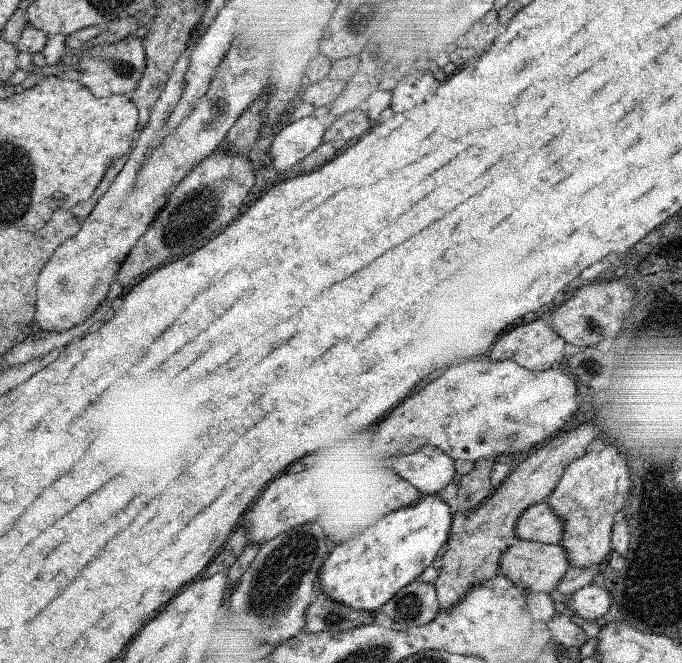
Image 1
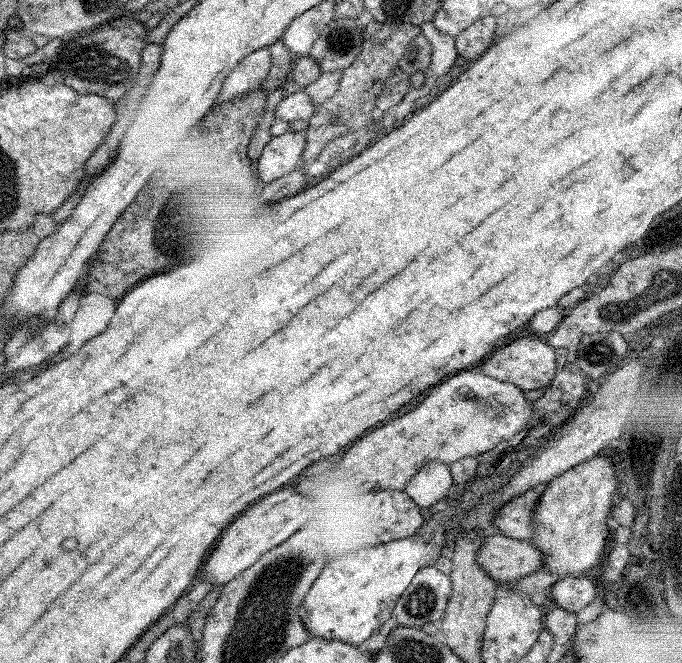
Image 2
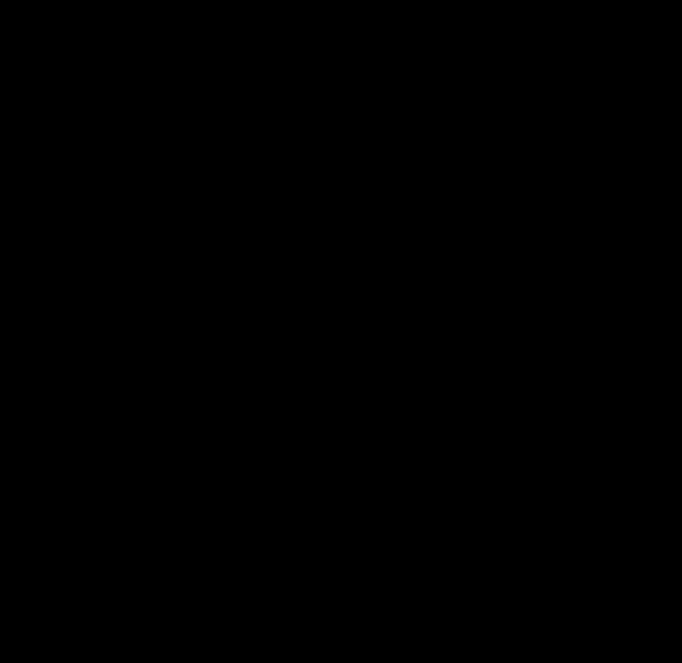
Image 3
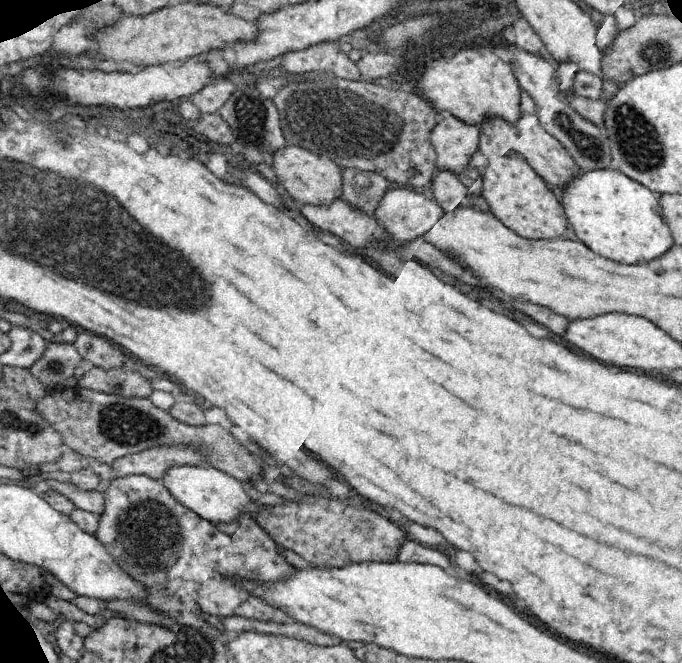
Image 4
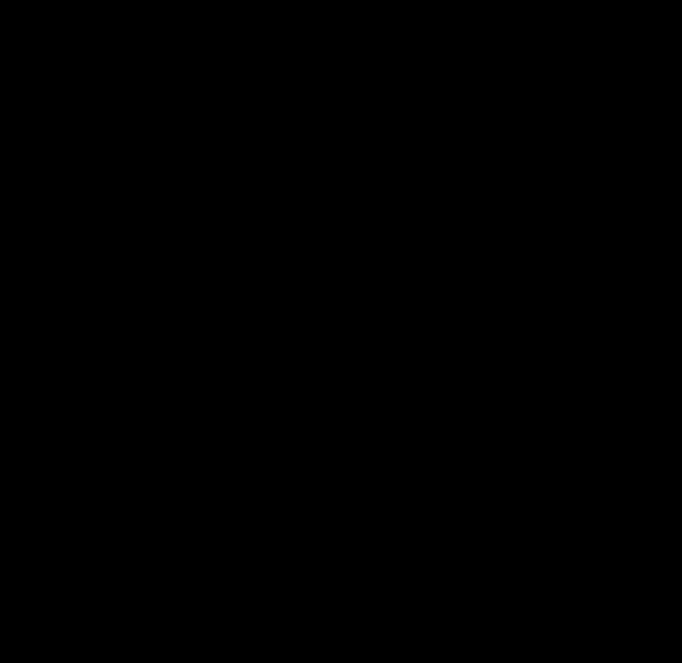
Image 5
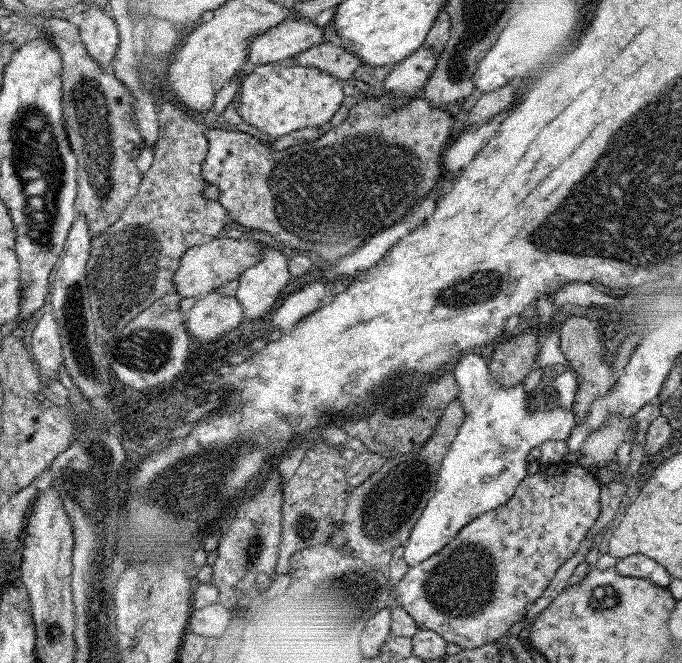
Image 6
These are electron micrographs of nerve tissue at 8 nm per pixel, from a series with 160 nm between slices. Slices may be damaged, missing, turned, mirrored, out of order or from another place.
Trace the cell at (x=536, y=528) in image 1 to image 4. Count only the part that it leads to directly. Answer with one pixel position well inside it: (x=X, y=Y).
(x=455, y=142)

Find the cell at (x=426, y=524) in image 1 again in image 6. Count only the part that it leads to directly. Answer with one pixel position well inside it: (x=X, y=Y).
(x=383, y=22)

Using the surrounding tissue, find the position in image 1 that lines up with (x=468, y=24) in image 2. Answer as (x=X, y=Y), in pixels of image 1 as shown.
(x=473, y=14)

